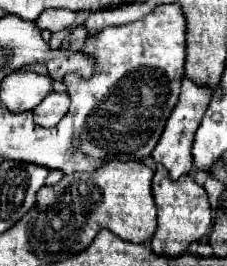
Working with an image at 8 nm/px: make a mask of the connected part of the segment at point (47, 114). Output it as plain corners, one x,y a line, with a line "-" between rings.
50,93
36,109
32,109
34,121
42,127
54,127
68,113
68,107
70,107
68,93

